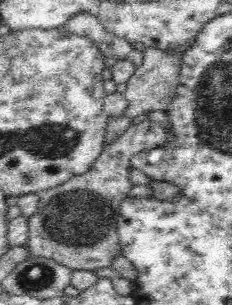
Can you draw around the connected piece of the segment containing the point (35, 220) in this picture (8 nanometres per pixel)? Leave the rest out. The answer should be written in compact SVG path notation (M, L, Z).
M149 118L137 124L131 124L112 143L104 141L99 157L91 164L87 173L82 173L57 187L37 193L36 195L39 196L37 211L28 219L29 237L25 243L26 247L28 247L28 255L30 257L53 259L71 270L92 270L111 267L113 259L120 255L119 236L114 219L118 216L121 203L128 199L129 192L134 186L130 177L128 177L129 169L131 169L130 157L141 150L153 149L153 146L166 146L167 136L168 130L163 124L151 121Z

